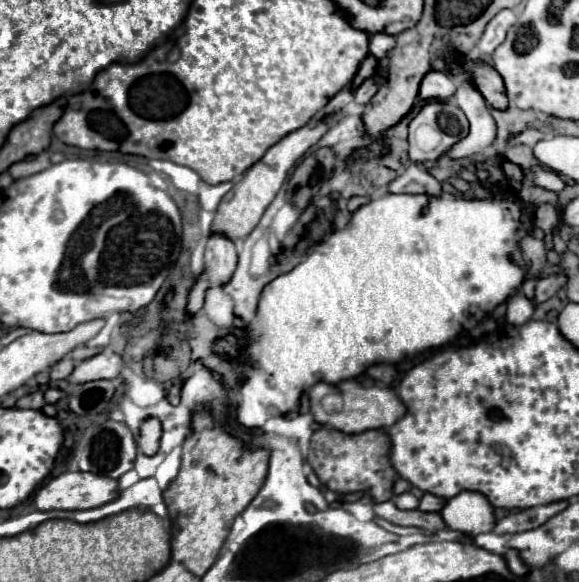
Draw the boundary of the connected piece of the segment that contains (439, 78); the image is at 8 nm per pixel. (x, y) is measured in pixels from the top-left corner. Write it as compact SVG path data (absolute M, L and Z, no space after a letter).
M429 70L423 76L421 86L419 86L419 96L423 100L431 100L431 98L447 100L453 92L455 92L455 84L451 82L451 78L443 72L437 72L437 70Z

